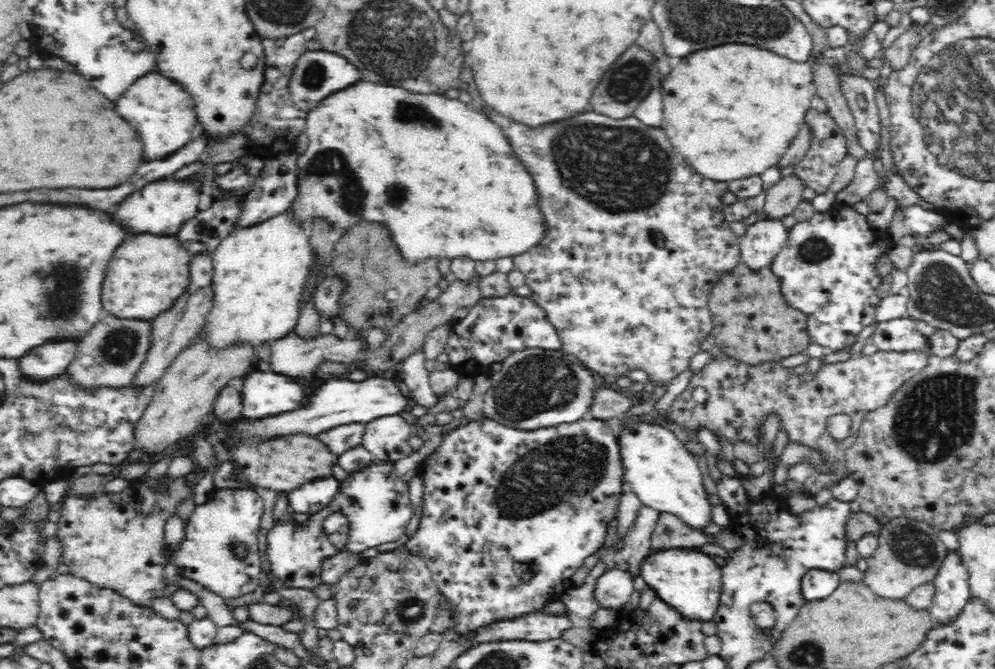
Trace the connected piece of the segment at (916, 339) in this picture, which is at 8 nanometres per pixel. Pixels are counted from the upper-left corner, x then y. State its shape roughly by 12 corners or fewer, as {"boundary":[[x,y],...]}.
{"boundary":[[914,319],[879,322],[870,343],[882,352],[928,351]]}

